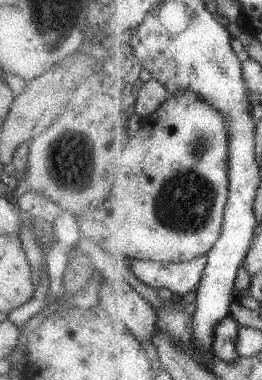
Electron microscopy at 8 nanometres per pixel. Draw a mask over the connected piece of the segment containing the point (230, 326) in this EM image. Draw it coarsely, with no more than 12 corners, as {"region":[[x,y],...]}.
{"region":[[230,314],[217,326],[213,352],[234,364],[241,358],[242,327]]}

